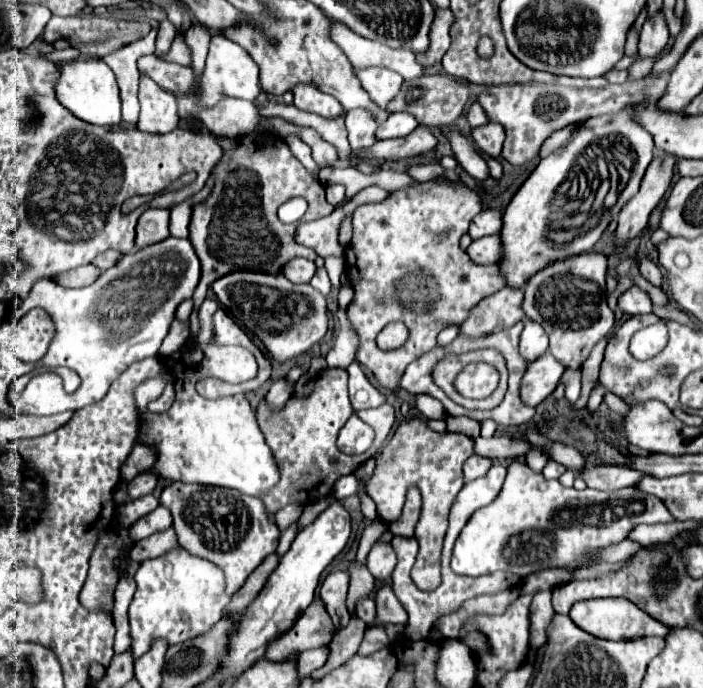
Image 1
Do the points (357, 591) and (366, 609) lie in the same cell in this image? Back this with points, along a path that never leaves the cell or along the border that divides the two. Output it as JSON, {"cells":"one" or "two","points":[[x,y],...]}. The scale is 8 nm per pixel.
{"cells":"two","points":[[355,614],[359,601],[364,600],[364,598],[371,597]]}

